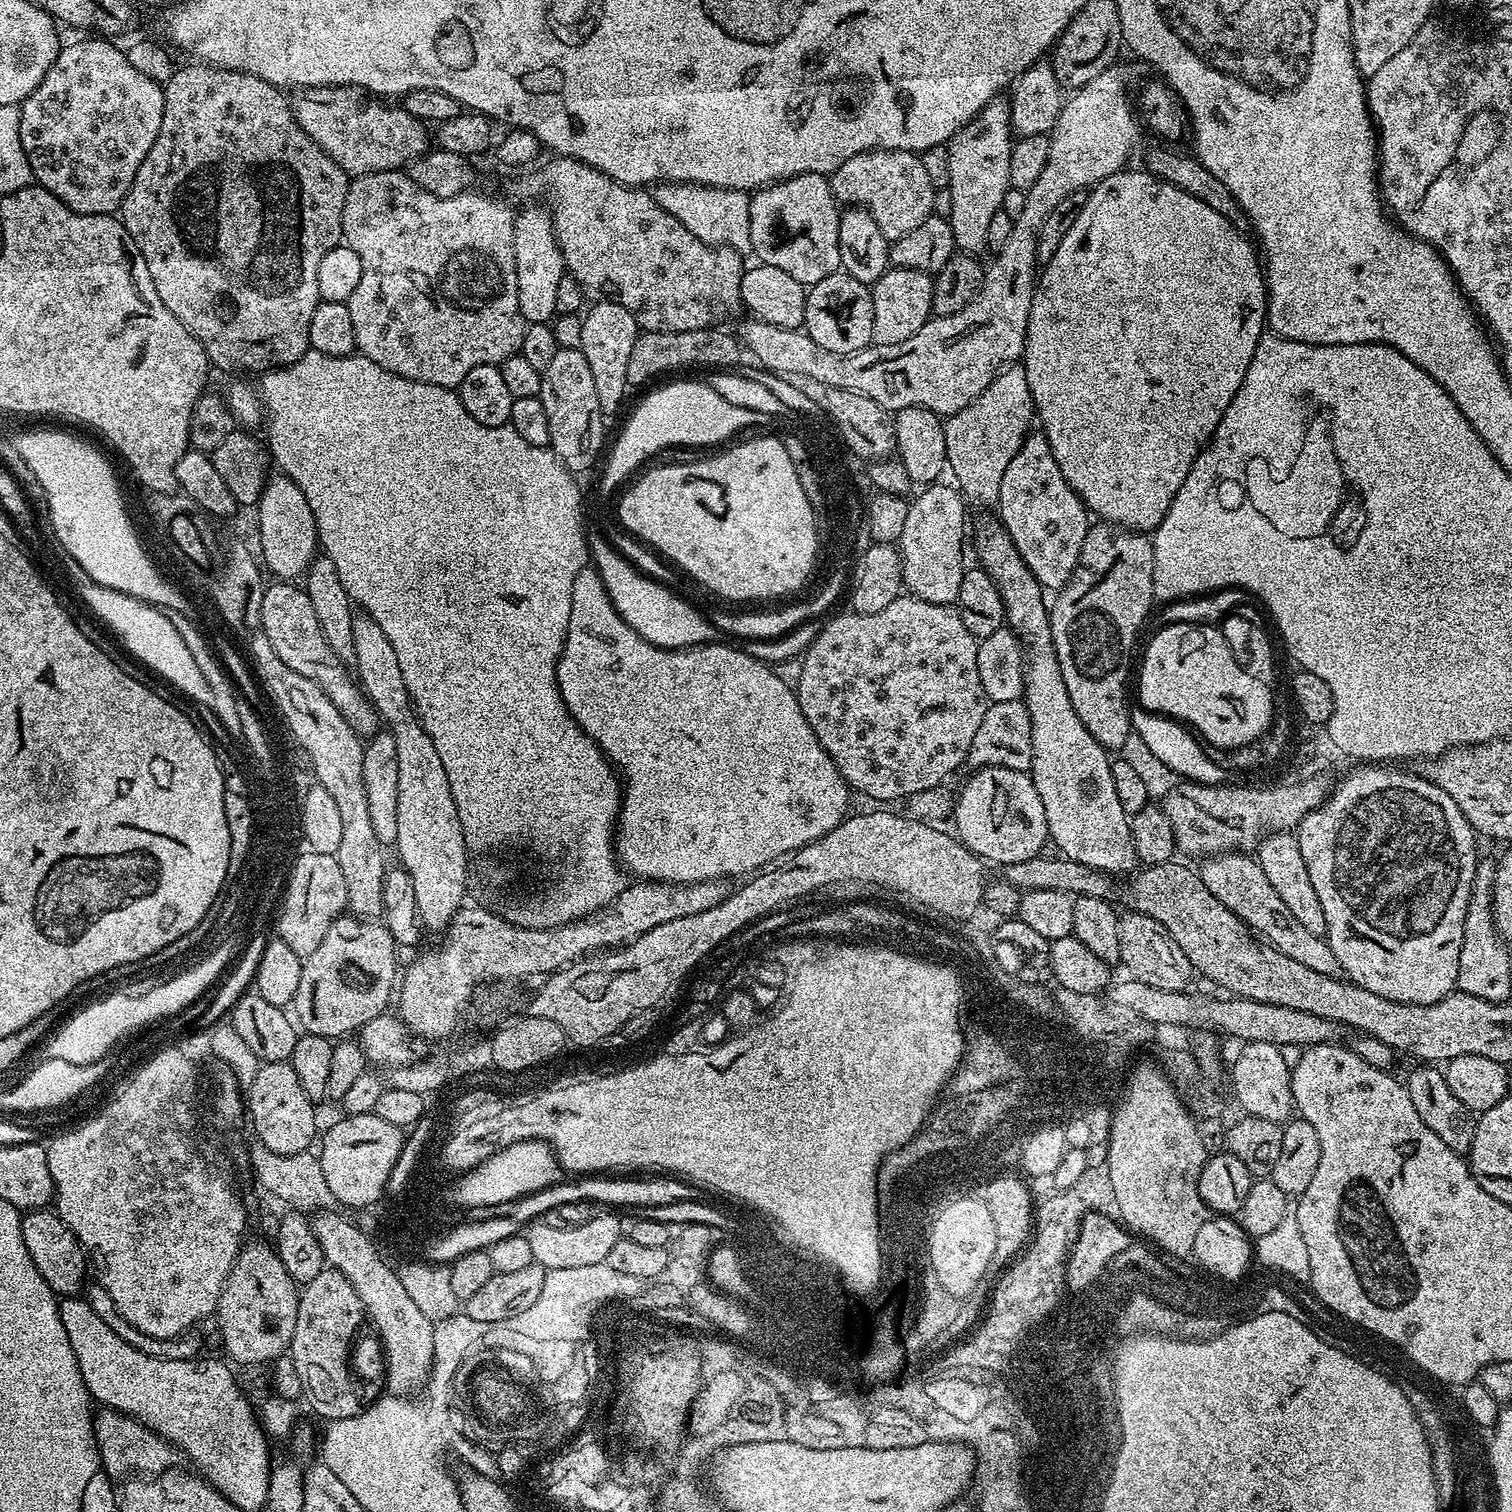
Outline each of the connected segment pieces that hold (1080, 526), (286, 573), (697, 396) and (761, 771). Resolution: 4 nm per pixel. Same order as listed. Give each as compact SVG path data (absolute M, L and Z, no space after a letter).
M1029 431L1018 454L1010 458L1010 466L1006 466L1006 474L1002 474L998 511L1000 523L1010 534L1014 546L1018 546L1022 562L1026 562L1041 588L1063 588L1080 565L1082 544L1086 542L1090 527L1090 513L1070 482L1062 478L1062 470L1058 470L1058 462L1054 462L1050 442L1043 431Z
M273 475L264 485L264 493L260 495L260 503L255 512L256 520L260 523L260 552L264 555L263 567L276 575L273 577L283 578L288 582L295 581L296 575L299 577L307 573L318 555L318 541L314 514L310 510L310 502L306 502L306 494L298 490L298 486L289 476Z
M692 380L668 384L665 388L650 393L636 405L639 411L629 424L627 432L624 432L619 447L615 448L611 467L608 467L606 486L612 493L616 481L625 473L635 473L642 465L641 456L648 455L648 452L660 445L668 450L673 444L716 444L743 428L752 428L766 420L763 412L743 409L742 406L726 402L721 395L708 388L707 383L695 384Z
M592 566L578 570L578 578L574 578L574 594L570 594L570 602L572 603L570 606L570 626L566 630L566 642L564 643L562 654L560 655L560 661L556 667L556 681L560 687L562 702L566 706L568 713L574 718L576 725L578 725L578 727L581 728L602 751L604 751L608 761L611 762L613 768L615 768L617 773L622 777L622 803L620 805L620 819L614 837L614 851L618 857L619 863L623 865L627 871L629 868L629 870L636 875L633 877L639 878L644 882L671 882L673 884L697 884L703 880L724 880L725 878L729 878L728 876L740 876L739 878L744 878L749 874L755 873L757 870L763 870L769 867L773 862L779 861L781 858L796 852L799 848L822 838L826 834L830 834L836 826L843 823L845 815L849 811L848 796L850 797L850 789L848 783L842 778L842 774L834 766L830 754L826 754L822 742L818 742L814 730L810 730L810 722L806 722L806 714L802 714L802 710L798 706L798 698L796 697L793 685L789 683L789 681L787 684L787 682L775 672L775 670L777 670L775 667L769 666L761 660L756 660L743 647L731 648L730 645L718 644L719 642L711 642L699 647L678 648L675 650L670 648L659 648L658 645L654 645L647 641L646 638L638 635L638 633L620 617L619 613L615 610L615 606L613 606L611 602L611 598L608 597L607 590L605 590L603 586L602 578Z

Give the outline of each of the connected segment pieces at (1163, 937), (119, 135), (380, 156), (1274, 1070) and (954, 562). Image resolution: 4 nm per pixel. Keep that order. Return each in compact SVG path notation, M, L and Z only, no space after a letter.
M1141 912L1125 913L1119 924L1119 952L1121 965L1129 971L1129 977L1144 982L1155 989L1171 992L1185 991L1191 976L1194 976L1192 963L1181 946L1171 937L1169 930L1157 919Z
M84 38L73 44L65 43L60 53L54 58L54 66L46 70L46 78L19 105L20 110L20 141L22 150L30 162L33 181L39 187L50 190L54 198L58 198L67 208L82 214L107 216L119 209L120 203L126 198L130 186L134 182L134 174L138 174L138 166L142 166L142 158L150 154L150 146L154 146L154 138L158 138L158 130L162 130L162 114L164 113L164 89L154 78L146 78L137 67L132 66L125 56L125 49L115 48L113 41L108 38Z
M338 84L330 88L309 88L291 101L292 112L300 129L349 177L365 176L371 172L394 172L403 169L430 148L430 128L425 121L416 120L403 106L391 108L391 103L377 98L363 88Z
M1254 1042L1246 1044L1231 1062L1232 1090L1240 1102L1240 1112L1254 1118L1266 1118L1283 1125L1293 1115L1292 1070L1288 1068L1277 1044Z
M937 482L927 485L921 491L924 493L916 501L913 499L909 503L906 523L902 526L898 547L902 558L904 588L911 595L922 598L926 602L955 605L966 571L966 563L964 564L964 507L966 507L966 501L951 483L950 485L944 483Z

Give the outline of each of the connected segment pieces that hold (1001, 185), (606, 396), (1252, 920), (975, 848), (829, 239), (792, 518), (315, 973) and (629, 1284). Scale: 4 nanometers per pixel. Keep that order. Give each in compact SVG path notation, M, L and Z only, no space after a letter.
M997 98L958 134L954 134L946 147L950 154L950 182L946 191L950 194L950 214L946 217L950 230L954 230L954 242L964 254L980 254L988 248L990 222L994 214L1004 207L1004 199L1010 187L1010 154L1014 143L1010 103Z
M602 300L593 303L582 316L582 354L586 354L586 362L594 377L594 387L598 393L598 406L603 409L617 409L625 403L624 391L630 388L626 378L626 365L630 363L630 350L634 350L634 342L638 335L636 319L626 306L616 304L613 300Z
M1242 851L1219 852L1217 856L1201 859L1198 871L1206 890L1210 890L1210 894L1214 894L1214 898L1218 898L1218 902L1222 902L1222 906L1226 906L1235 916L1239 916L1253 933L1259 934L1272 947L1277 948L1282 954L1286 954L1286 958L1294 958L1294 962L1302 962L1302 966L1310 966L1310 970L1318 970L1318 974L1341 975L1340 963L1338 958L1334 958L1334 950L1330 950L1327 939L1318 934L1310 934L1310 930L1305 930L1298 923L1293 912L1286 906L1286 902L1282 902L1282 898L1278 898L1274 886L1270 886L1266 874L1262 874L1262 866L1255 855Z
M978 768L954 800L955 835L975 856L985 862L1007 866L1038 856L1042 844L1050 839L1046 810L1034 790L1031 775L1009 768Z
M802 174L789 180L779 180L766 188L757 188L750 196L750 242L755 259L761 264L786 270L790 278L798 278L802 285L811 286L822 282L822 278L841 271L838 242L840 214L841 209L836 195L832 193L829 177L822 174Z
M756 436L753 440L744 440L741 444L736 444L733 448L728 448L725 452L720 452L717 456L712 456L709 460L696 460L693 464L674 464L674 462L667 462L663 467L663 472L655 472L654 478L649 478L649 480L640 480L640 485L637 488L632 488L632 493L630 493L628 498L624 500L624 520L629 520L630 527L637 528L640 535L636 537L637 540L642 536L648 536L650 538L656 539L656 544L660 544L660 551L679 571L689 572L694 579L700 584L705 584L712 592L717 592L724 600L768 600L771 596L784 596L787 592L796 592L800 587L803 586L807 581L809 582L812 575L812 569L815 566L815 554L816 554L816 520L815 514L811 510L810 502L806 498L806 490L802 490L802 482L798 478L798 473L794 468L793 462L790 460L790 456L787 453L786 447L784 447L783 442L780 438L775 436Z
M351 914L337 918L334 926L326 930L318 950L303 957L294 1001L299 1027L310 1034L344 1038L370 1022L370 1018L385 1015L398 984L396 952L397 942L384 922Z
M607 1262L594 1266L556 1267L547 1269L544 1274L541 1297L524 1313L512 1317L514 1330L524 1330L526 1334L538 1338L552 1338L572 1332L574 1336L589 1339L592 1334L594 1316L613 1300L631 1301L642 1291L642 1281L631 1274L622 1274L614 1270Z

